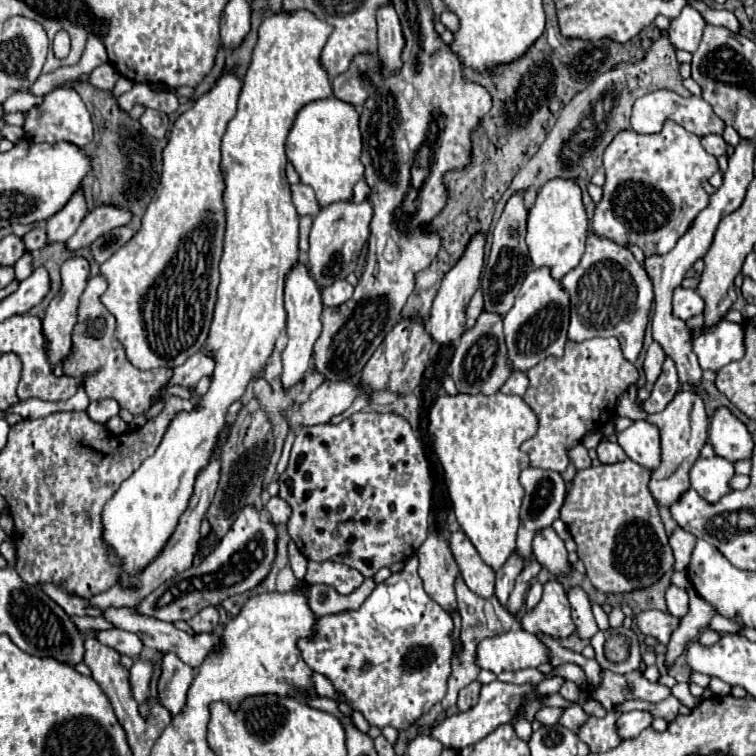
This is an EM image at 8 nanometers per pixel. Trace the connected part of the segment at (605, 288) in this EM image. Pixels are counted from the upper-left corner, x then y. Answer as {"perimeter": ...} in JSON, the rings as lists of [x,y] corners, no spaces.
{"perimeter":[[[590,233],[588,243],[586,243],[586,253],[582,255],[578,267],[574,267],[572,271],[568,271],[562,277],[562,285],[570,293],[570,331],[568,331],[568,339],[570,341],[584,341],[584,339],[590,339],[590,337],[616,337],[620,341],[624,357],[630,363],[634,363],[636,357],[642,351],[644,331],[646,331],[650,307],[652,307],[652,301],[654,301],[652,281],[648,279],[644,267],[634,259],[634,255],[626,247],[620,247],[618,243],[612,243],[612,239],[600,239],[600,235]]]}

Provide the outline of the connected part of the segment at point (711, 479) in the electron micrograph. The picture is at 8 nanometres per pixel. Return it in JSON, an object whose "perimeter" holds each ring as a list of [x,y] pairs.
{"perimeter":[[[718,455],[712,459],[698,459],[690,471],[690,485],[698,491],[700,497],[708,501],[720,501],[730,487],[730,479],[734,477],[734,465]]]}

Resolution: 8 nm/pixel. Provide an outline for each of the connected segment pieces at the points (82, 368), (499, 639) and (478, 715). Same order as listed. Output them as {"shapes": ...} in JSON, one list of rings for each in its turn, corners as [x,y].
{"shapes":[[[[96,275],[88,281],[78,307],[78,323],[74,327],[74,355],[66,359],[64,373],[66,375],[84,375],[88,371],[96,371],[92,377],[86,379],[84,389],[92,401],[100,399],[116,399],[122,409],[128,409],[132,415],[142,415],[160,391],[164,391],[164,383],[172,379],[170,367],[158,367],[156,371],[140,371],[128,363],[126,351],[122,343],[116,339],[116,319],[112,313],[106,311],[100,297],[108,289],[108,281],[102,275]]],[[[516,629],[488,637],[476,647],[476,665],[492,673],[520,671],[550,661],[550,649],[536,635]]],[[[492,681],[488,685],[484,685],[482,693],[480,693],[480,701],[478,705],[474,705],[472,709],[464,711],[464,713],[456,713],[446,717],[442,723],[438,723],[432,729],[432,737],[438,739],[440,743],[444,743],[446,749],[464,749],[466,745],[472,745],[480,739],[484,739],[488,733],[492,733],[498,725],[502,723],[510,723],[516,709],[522,705],[522,697],[532,691],[532,685],[510,685],[510,683],[500,683],[500,681]]]]}

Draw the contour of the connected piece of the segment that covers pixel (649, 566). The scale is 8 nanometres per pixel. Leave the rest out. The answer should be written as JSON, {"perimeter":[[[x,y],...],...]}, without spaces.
{"perimeter":[[[632,459],[578,470],[572,481],[572,489],[566,495],[566,501],[560,509],[560,519],[566,523],[578,545],[578,557],[586,565],[588,579],[596,589],[604,593],[630,593],[634,589],[648,587],[654,581],[658,581],[664,571],[670,571],[674,565],[672,549],[668,545],[668,535],[658,515],[656,501],[648,491],[648,479],[650,479],[650,469],[640,467]]]}

